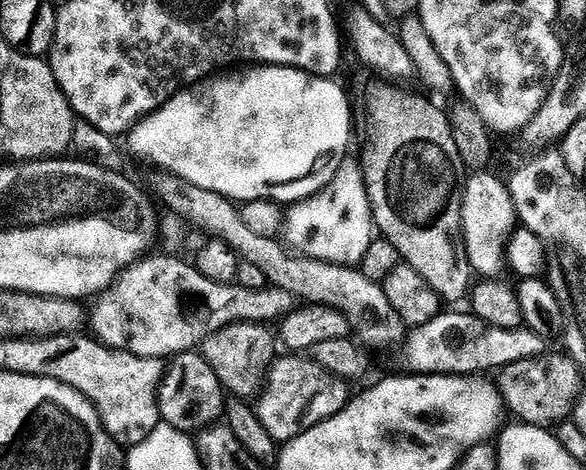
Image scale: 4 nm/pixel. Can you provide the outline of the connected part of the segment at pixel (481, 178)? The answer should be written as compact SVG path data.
M476 171L468 175L468 180L466 177L461 188L461 240L465 245L465 255L471 263L472 273L483 278L495 278L500 275L499 266L503 264L505 256L505 241L512 235L517 224L511 189L504 181L502 184L492 172Z

